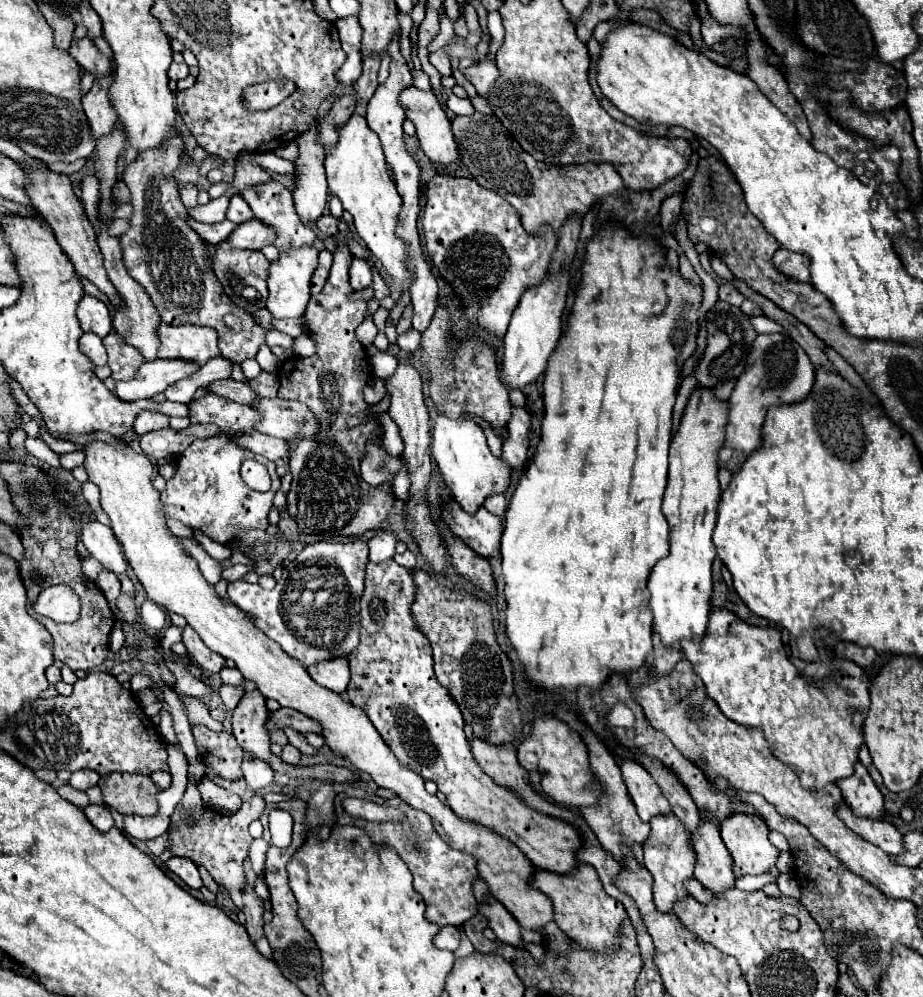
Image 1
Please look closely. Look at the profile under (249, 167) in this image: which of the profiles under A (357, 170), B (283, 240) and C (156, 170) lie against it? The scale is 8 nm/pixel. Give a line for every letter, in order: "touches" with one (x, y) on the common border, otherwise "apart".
A: apart
B: touches (254, 184)
C: apart

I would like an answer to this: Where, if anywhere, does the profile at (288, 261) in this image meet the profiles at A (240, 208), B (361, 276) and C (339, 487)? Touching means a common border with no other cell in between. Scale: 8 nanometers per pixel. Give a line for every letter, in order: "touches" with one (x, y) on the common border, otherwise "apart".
A: apart
B: apart
C: touches (306, 305)

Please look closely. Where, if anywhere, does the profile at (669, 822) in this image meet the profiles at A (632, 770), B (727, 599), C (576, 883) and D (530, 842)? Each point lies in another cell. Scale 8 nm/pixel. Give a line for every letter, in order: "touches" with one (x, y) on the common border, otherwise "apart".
A: touches (657, 815)
B: apart
C: apart
D: apart

